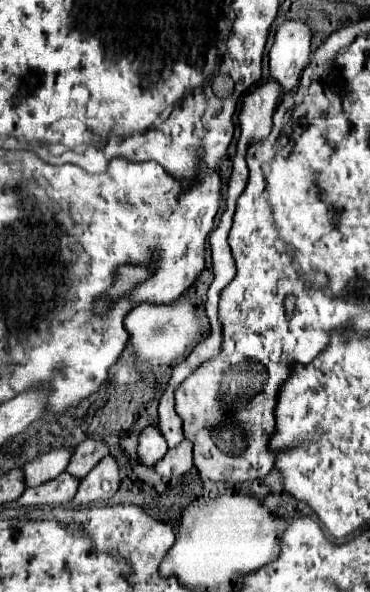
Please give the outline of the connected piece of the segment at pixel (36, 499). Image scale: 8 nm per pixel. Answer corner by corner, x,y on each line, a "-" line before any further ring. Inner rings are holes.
69,472
59,474
51,482
45,482
37,488
27,488
23,496
17,500
21,506
61,506
73,500
79,488
79,478
71,476

